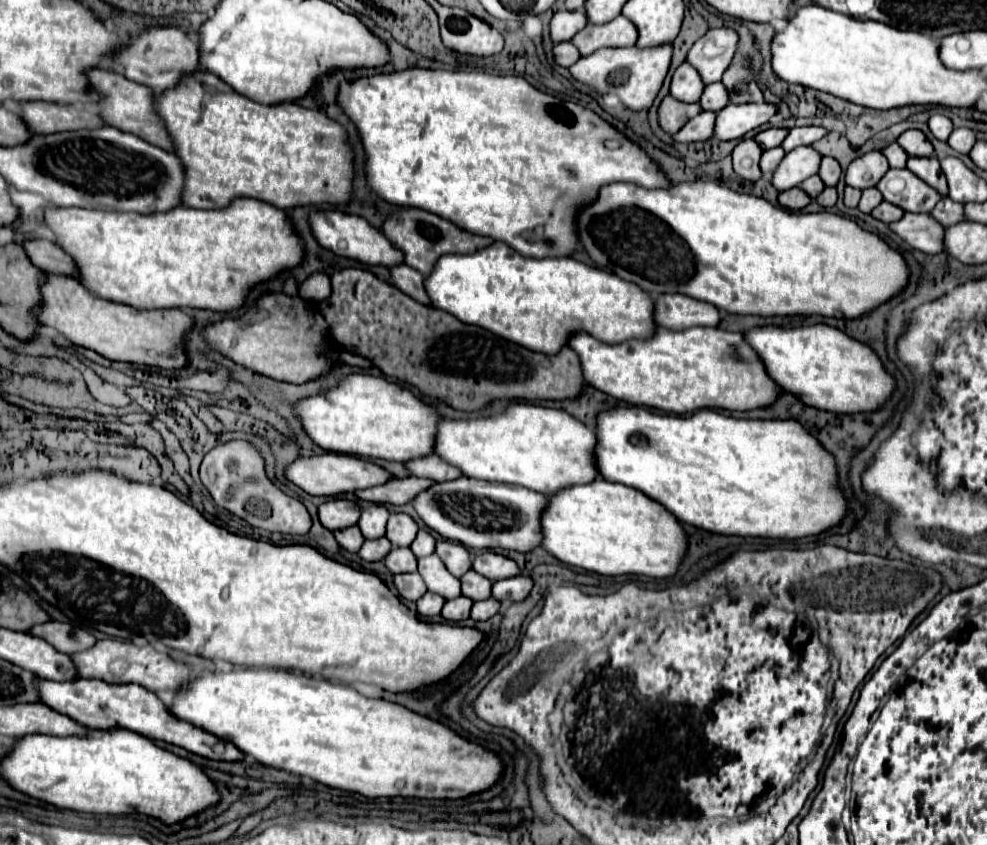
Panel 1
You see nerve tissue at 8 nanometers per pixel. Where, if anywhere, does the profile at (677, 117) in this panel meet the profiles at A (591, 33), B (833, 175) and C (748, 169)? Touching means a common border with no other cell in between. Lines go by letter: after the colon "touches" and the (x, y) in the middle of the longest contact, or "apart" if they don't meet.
A: apart
B: apart
C: apart

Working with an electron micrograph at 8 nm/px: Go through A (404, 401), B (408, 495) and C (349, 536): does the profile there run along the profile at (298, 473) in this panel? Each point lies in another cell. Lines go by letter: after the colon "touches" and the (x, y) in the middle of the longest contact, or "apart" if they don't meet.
A: touches (350, 454)
B: touches (373, 486)
C: apart

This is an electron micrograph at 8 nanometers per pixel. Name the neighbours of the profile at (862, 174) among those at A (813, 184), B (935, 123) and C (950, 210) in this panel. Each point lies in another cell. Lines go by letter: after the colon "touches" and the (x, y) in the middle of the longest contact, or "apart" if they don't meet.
A: apart
B: apart
C: apart

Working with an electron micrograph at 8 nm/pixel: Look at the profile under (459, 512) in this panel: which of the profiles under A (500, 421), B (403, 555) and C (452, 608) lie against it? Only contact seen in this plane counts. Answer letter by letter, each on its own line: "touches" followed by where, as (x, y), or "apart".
A: touches (507, 483)
B: apart
C: apart

